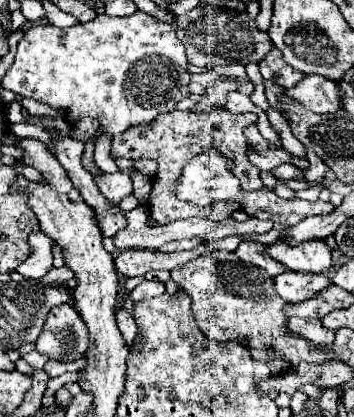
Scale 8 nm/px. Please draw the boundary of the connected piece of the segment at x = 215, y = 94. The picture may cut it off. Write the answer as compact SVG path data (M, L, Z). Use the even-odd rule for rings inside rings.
M217 82L215 86L209 86L203 94L203 100L195 106L197 112L211 112L215 108L223 108L227 92L237 90L235 82Z

